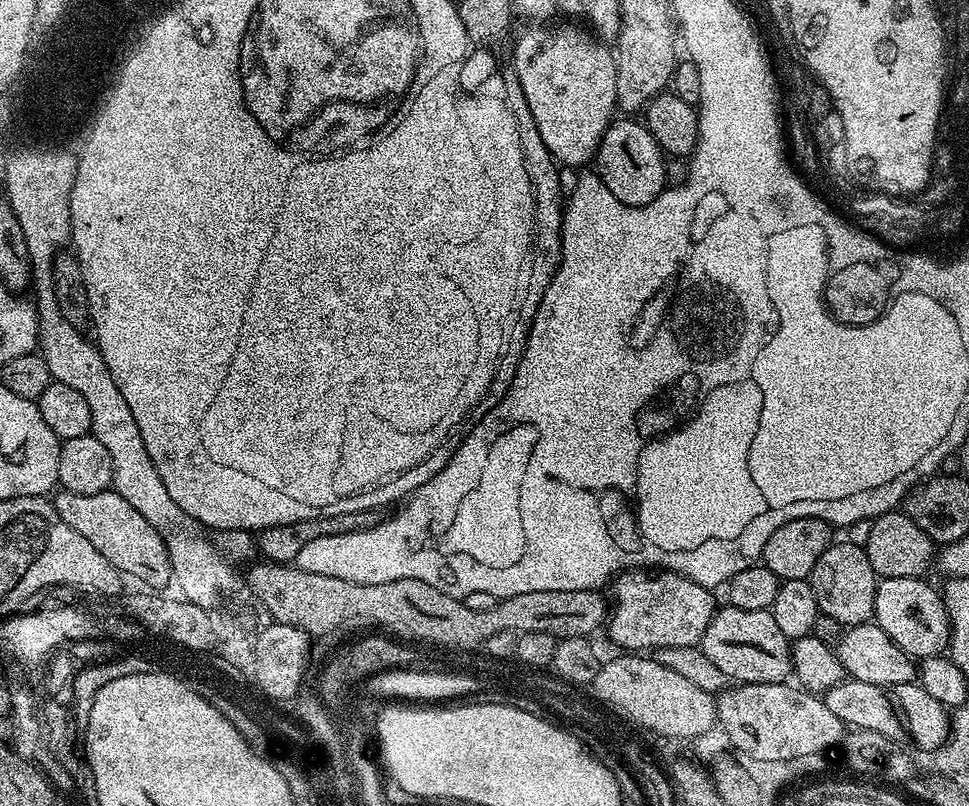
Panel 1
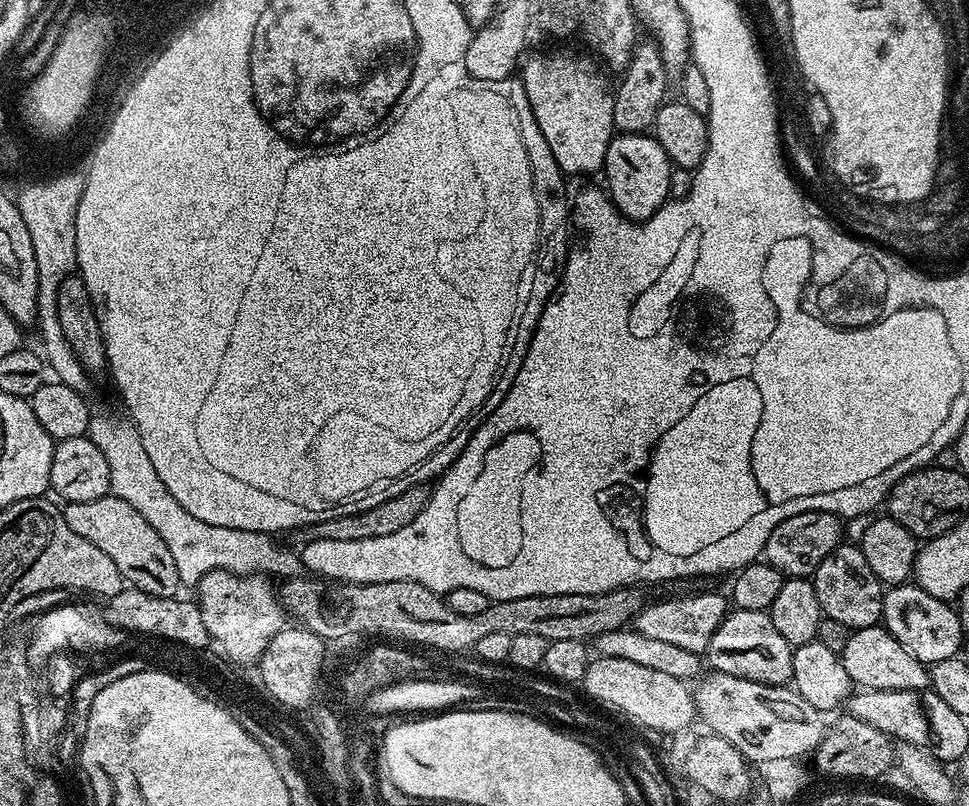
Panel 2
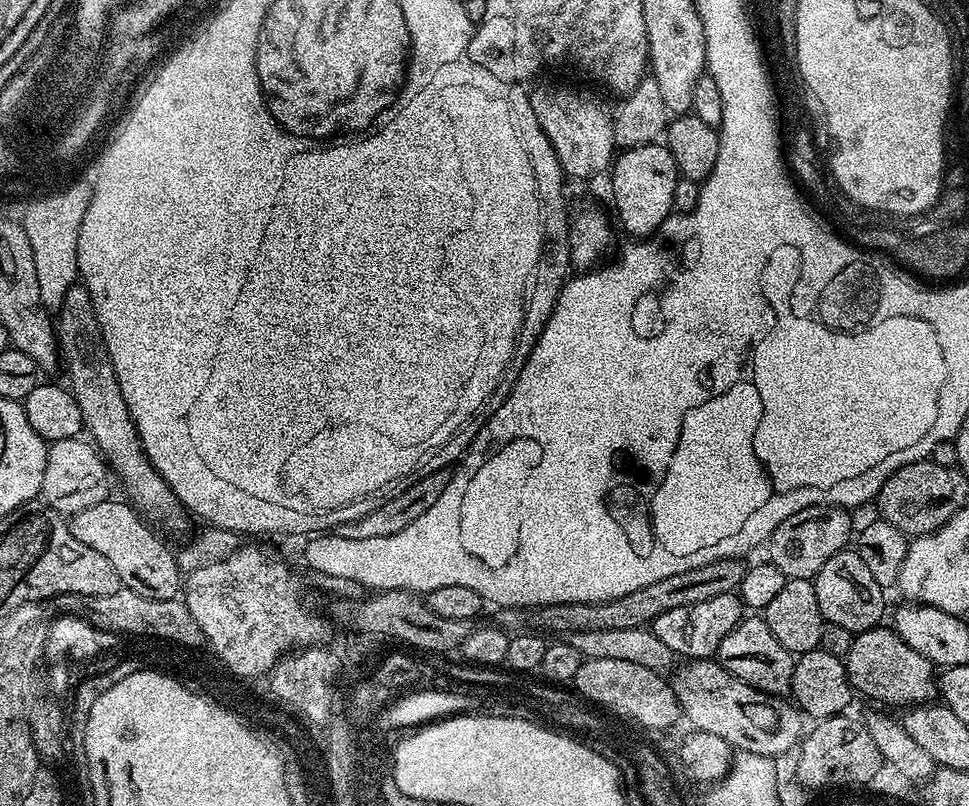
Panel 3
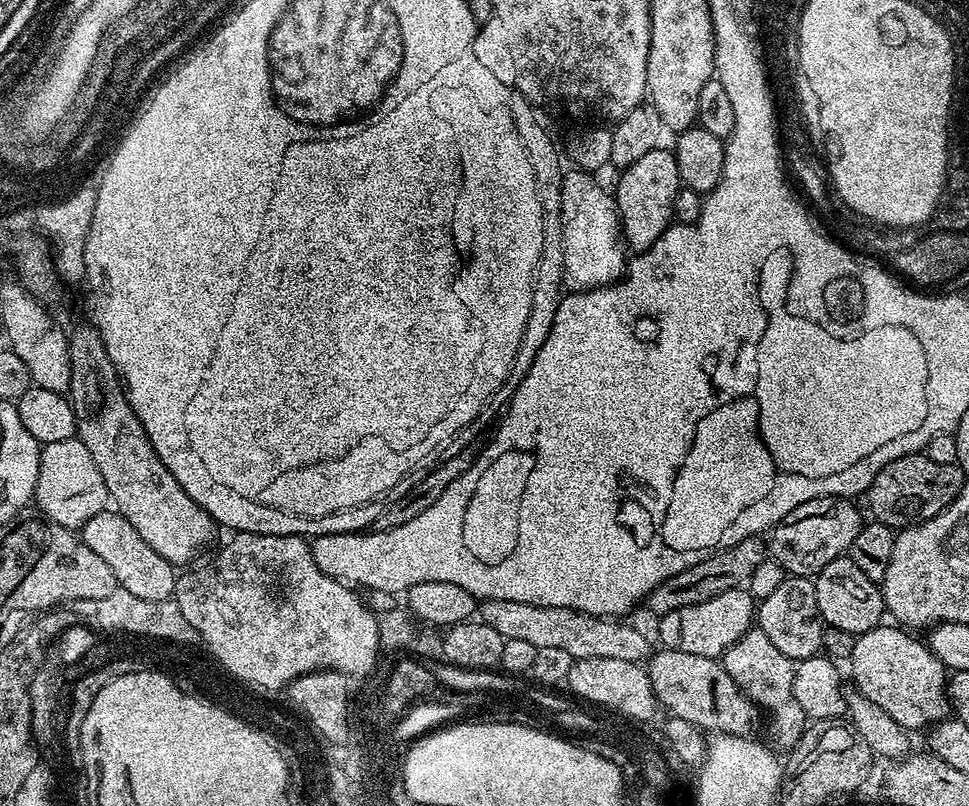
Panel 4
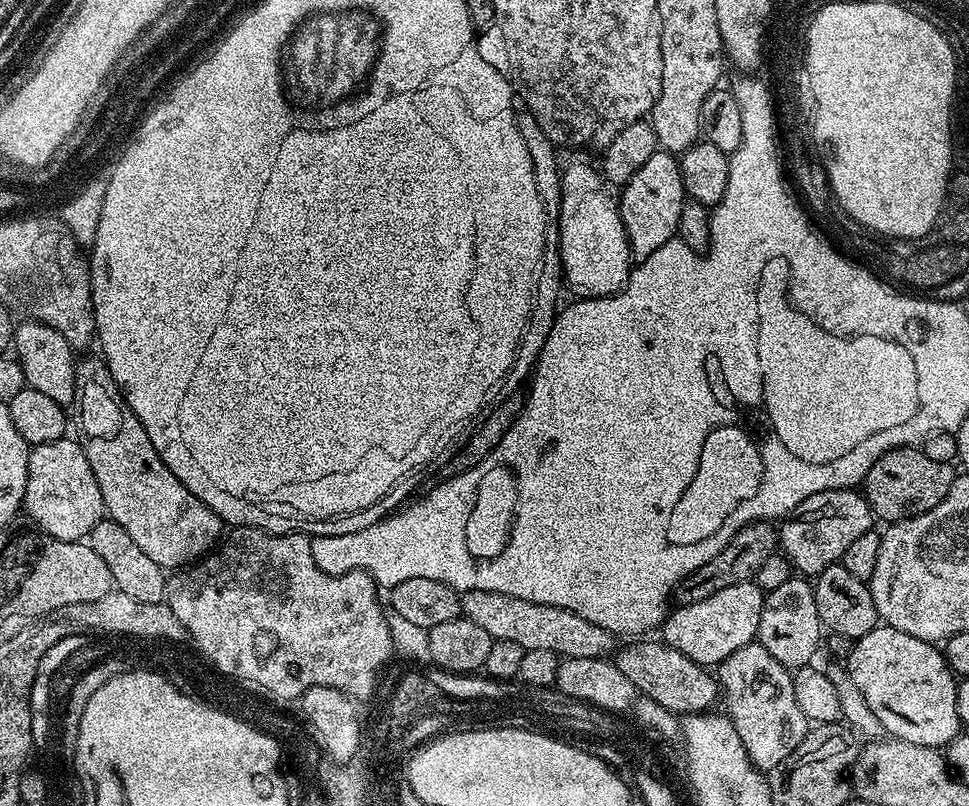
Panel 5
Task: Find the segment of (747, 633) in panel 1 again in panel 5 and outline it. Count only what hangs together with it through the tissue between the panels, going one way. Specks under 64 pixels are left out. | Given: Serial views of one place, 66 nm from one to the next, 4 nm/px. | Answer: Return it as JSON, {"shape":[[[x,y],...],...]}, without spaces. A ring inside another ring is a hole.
{"shape":[[[753,642],[742,646],[742,650],[734,650],[730,658],[726,658],[718,666],[718,684],[722,689],[722,704],[726,709],[726,715],[731,720],[734,730],[738,730],[738,738],[742,738],[742,746],[753,764],[761,770],[768,768],[779,769],[792,755],[792,751],[806,738],[810,722],[802,709],[798,707],[798,698],[794,698],[794,682],[792,672],[778,662],[766,646]]]}

